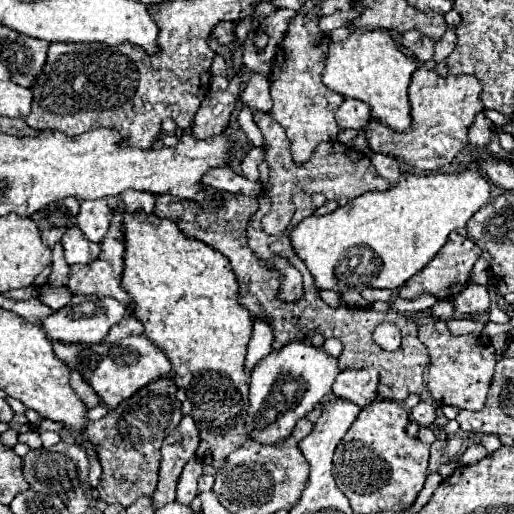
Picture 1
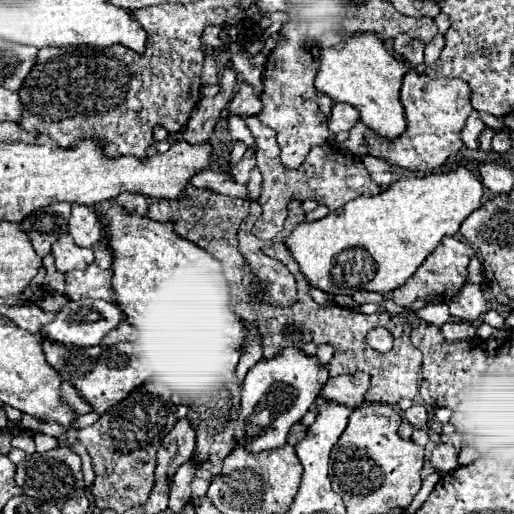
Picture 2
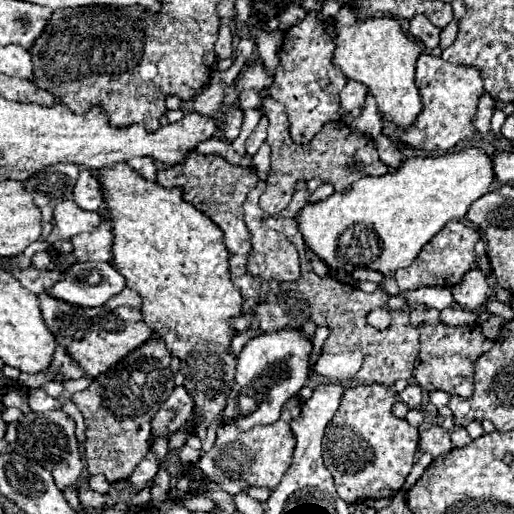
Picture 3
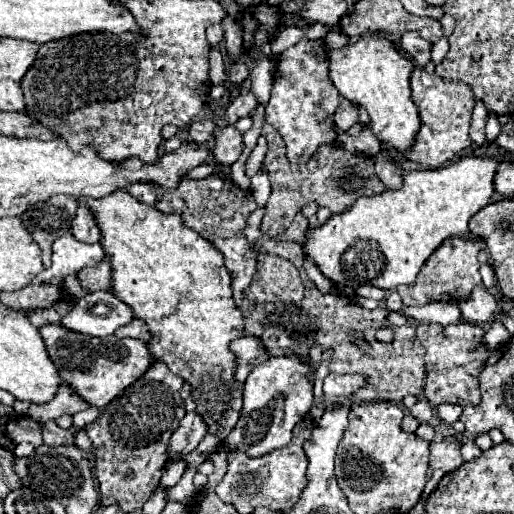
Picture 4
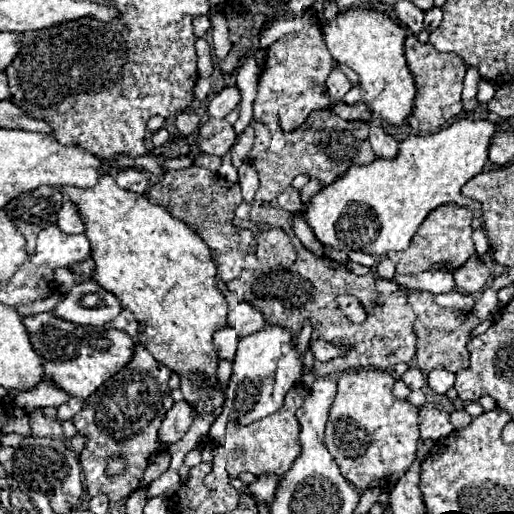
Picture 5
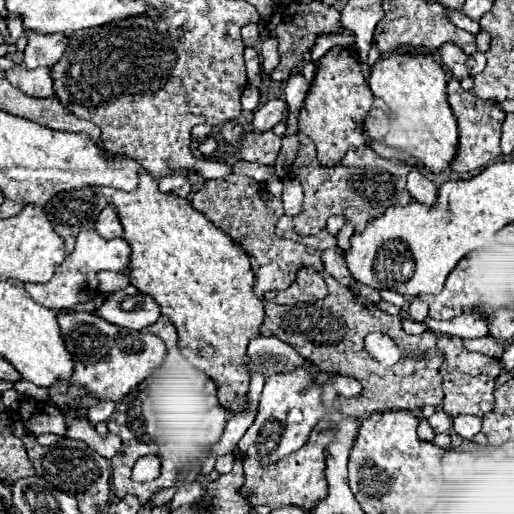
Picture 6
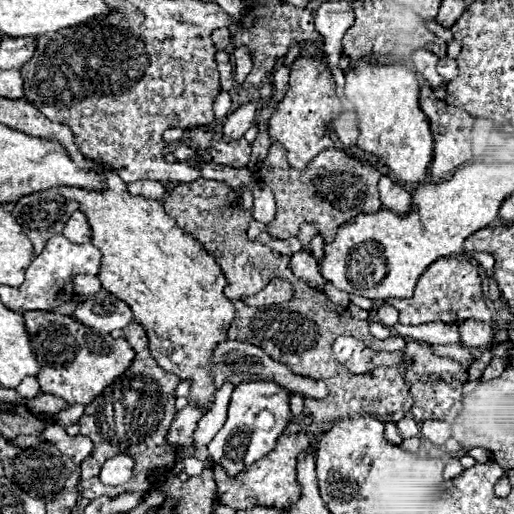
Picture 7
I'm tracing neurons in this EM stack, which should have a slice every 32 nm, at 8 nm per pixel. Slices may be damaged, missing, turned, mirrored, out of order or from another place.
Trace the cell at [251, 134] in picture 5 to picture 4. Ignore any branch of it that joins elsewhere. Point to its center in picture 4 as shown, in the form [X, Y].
[255, 161]

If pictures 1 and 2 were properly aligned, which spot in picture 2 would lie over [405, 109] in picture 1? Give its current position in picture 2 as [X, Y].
[397, 112]

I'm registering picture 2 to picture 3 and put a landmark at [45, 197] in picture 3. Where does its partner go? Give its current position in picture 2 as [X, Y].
[39, 237]

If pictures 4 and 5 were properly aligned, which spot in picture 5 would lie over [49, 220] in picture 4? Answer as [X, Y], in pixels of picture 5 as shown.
[36, 211]

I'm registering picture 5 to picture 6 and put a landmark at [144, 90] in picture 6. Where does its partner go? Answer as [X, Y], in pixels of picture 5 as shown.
[96, 86]

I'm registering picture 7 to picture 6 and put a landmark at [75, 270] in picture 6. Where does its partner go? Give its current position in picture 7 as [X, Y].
[46, 272]

